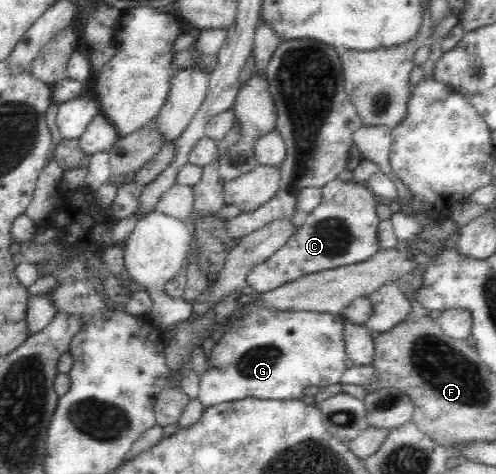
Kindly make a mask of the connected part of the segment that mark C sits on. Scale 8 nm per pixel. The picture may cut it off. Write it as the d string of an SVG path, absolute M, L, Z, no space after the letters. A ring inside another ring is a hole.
M329 181L322 187L321 203L308 213L305 222L279 249L251 269L249 287L262 294L308 274L353 265L373 257L379 250L377 224L380 221L375 211L377 202L372 195L369 187L364 188L361 182Z

